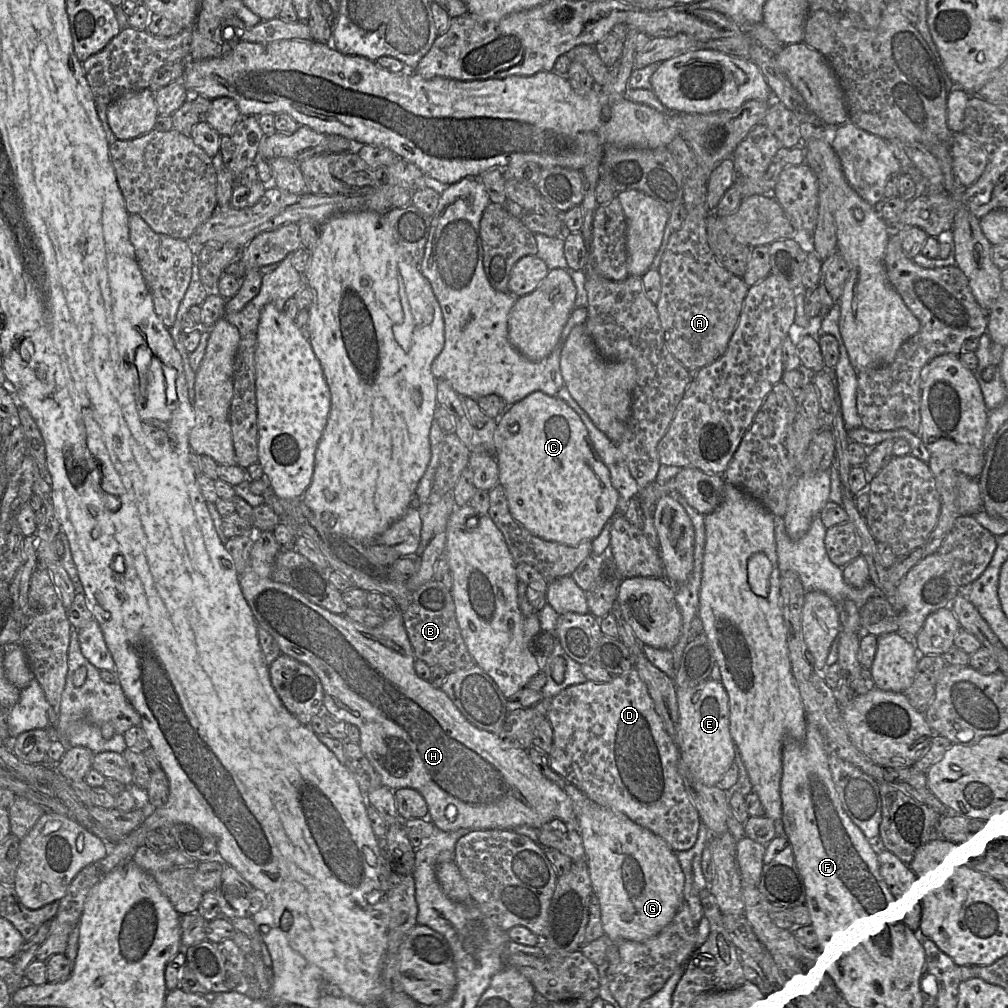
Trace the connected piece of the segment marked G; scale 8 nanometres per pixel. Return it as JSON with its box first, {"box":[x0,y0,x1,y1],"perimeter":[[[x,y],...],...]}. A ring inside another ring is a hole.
{"box":[563,783,685,944],"perimeter":[[[566,783],[563,790],[574,805],[577,830],[582,838],[593,894],[600,905],[604,935],[610,943],[654,944],[655,939],[672,921],[684,901],[685,878],[675,852],[659,836],[624,815],[592,801],[574,785]]]}

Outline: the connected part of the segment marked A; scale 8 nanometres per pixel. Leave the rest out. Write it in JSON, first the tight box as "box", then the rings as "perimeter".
{"box":[656,203,749,372],"perimeter":[[[708,203],[706,207],[694,206],[692,210],[687,210],[680,229],[672,232],[658,268],[661,275],[661,294],[656,307],[664,339],[672,355],[690,372],[696,372],[724,354],[749,290],[744,280],[723,267],[712,252],[707,239],[707,218],[710,213]]]}

